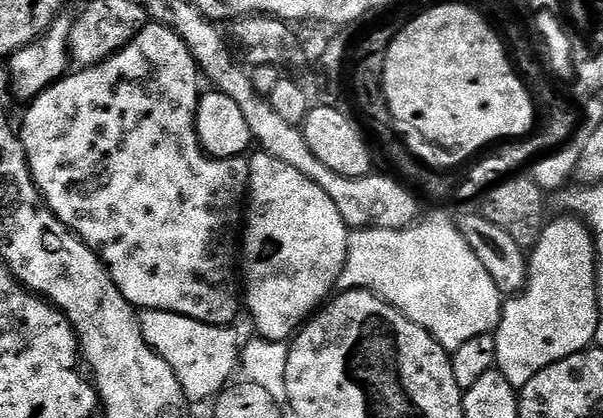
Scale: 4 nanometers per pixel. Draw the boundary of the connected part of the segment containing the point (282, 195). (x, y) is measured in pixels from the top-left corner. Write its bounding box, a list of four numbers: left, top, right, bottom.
[239,151,351,343]

